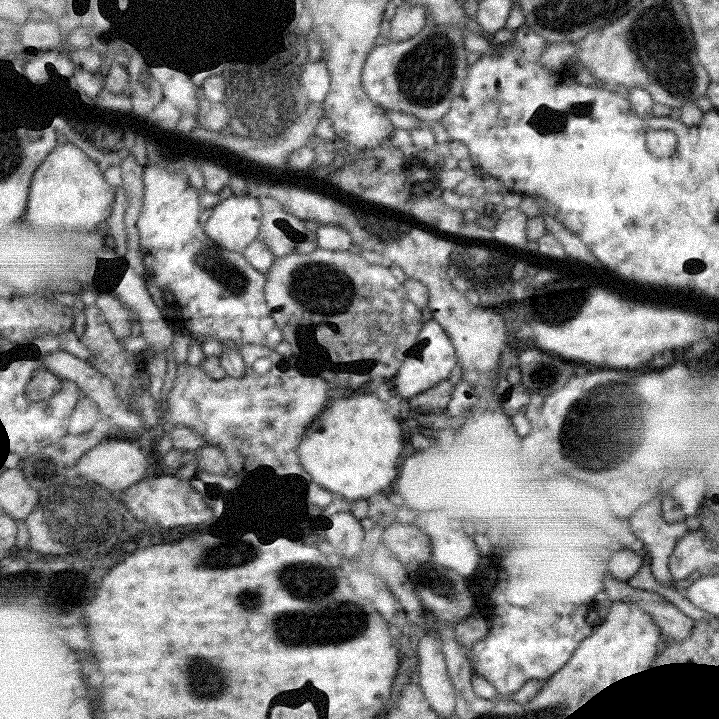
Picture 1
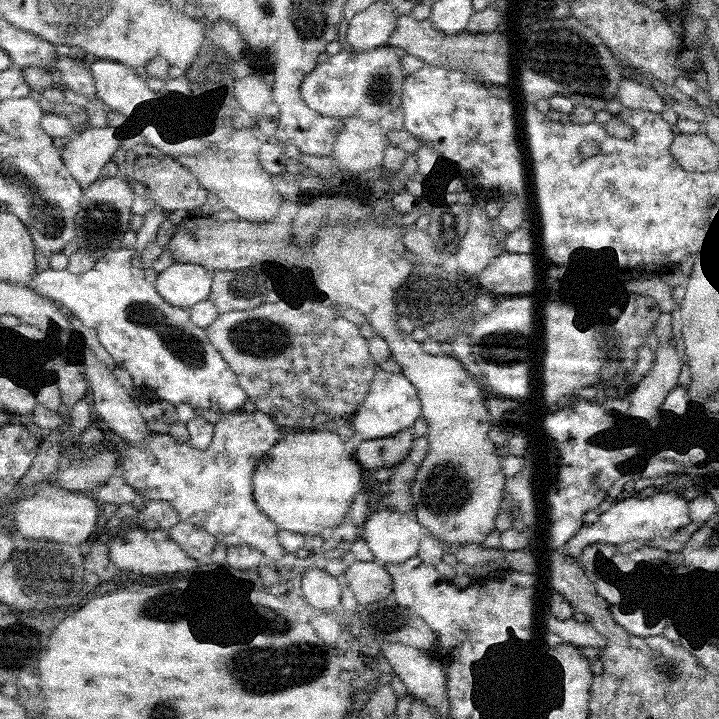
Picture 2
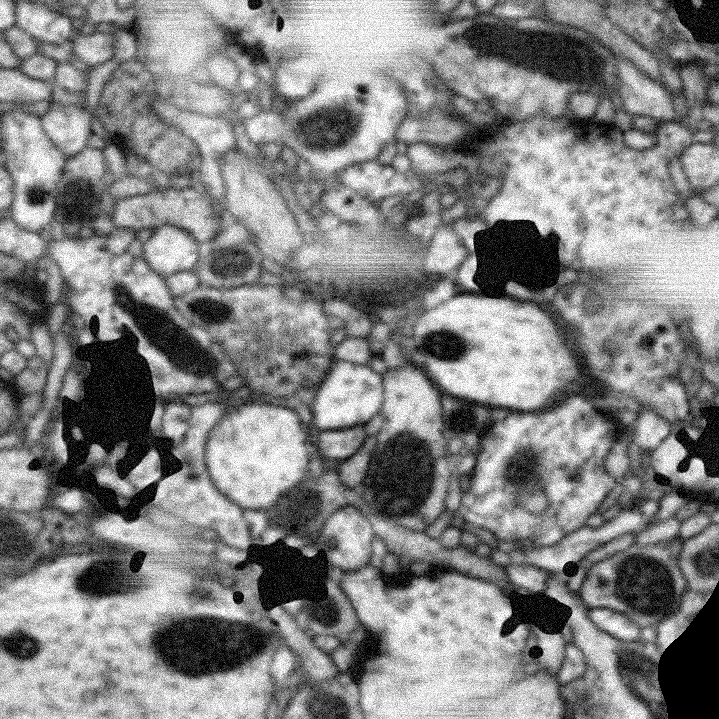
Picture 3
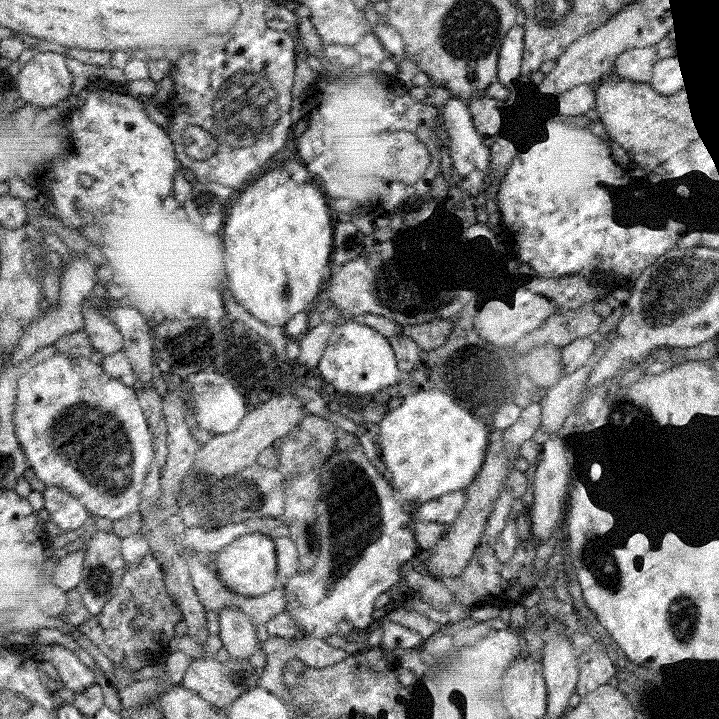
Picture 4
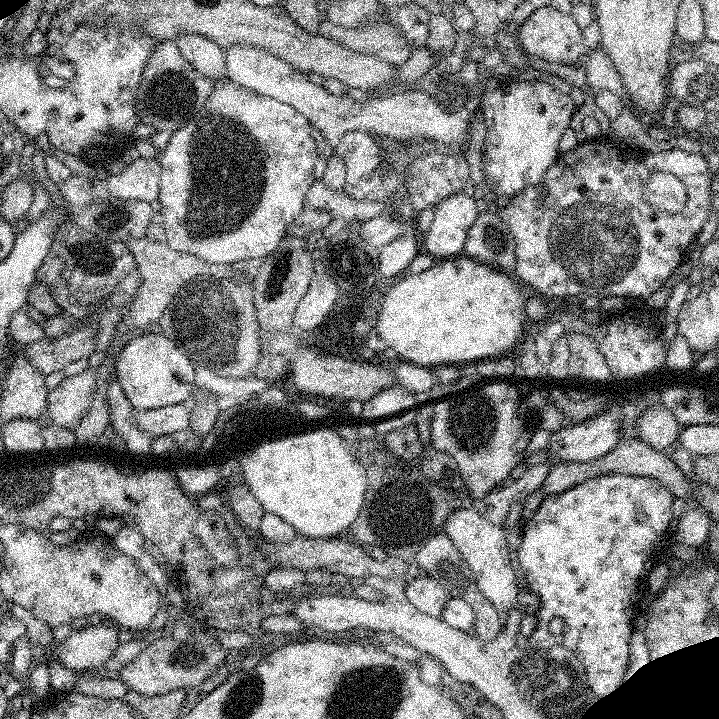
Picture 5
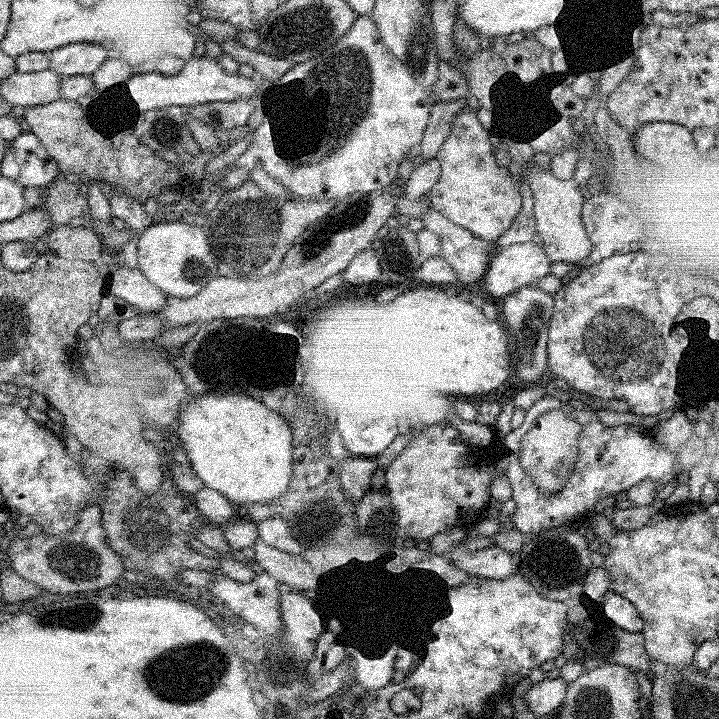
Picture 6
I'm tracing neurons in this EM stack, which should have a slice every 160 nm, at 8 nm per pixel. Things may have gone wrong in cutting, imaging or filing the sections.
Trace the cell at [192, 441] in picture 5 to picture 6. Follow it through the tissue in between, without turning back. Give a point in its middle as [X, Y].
[145, 327]

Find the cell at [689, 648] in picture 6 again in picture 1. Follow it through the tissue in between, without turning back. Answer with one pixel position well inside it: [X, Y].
[693, 551]

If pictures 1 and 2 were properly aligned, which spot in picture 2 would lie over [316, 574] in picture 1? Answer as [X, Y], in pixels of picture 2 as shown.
[288, 616]

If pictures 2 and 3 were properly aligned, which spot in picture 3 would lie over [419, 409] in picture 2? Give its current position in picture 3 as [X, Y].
[382, 400]

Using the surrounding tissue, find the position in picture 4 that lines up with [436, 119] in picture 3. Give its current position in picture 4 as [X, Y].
[65, 340]

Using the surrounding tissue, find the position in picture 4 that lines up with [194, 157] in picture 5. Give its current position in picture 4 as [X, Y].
[57, 470]

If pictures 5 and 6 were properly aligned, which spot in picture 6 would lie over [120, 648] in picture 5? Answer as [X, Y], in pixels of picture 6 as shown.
[8, 521]

